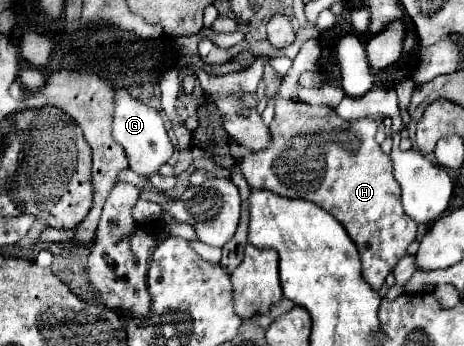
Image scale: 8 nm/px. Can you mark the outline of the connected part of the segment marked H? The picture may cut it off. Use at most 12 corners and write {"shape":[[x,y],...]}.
{"shape":[[281,96],[249,188],[311,200],[379,290],[417,224],[377,120]]}

